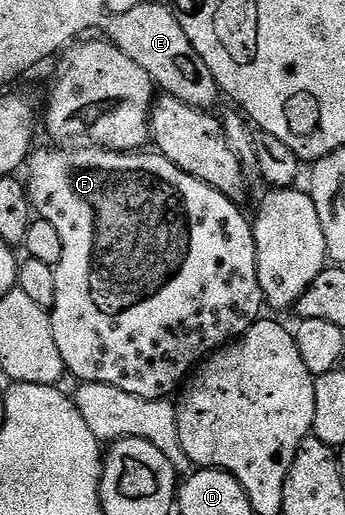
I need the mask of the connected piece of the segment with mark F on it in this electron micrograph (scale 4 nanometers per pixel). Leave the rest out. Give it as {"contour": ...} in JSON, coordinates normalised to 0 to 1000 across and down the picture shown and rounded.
{"contour":[[[110,285],[90,295],[70,322],[70,357],[87,383],[90,408],[119,427],[145,429],[151,441],[174,449],[174,466],[186,470],[186,495],[174,495],[174,511],[157,524],[162,588],[145,608],[151,643],[159,645],[162,668],[174,674],[203,732],[229,732],[223,738],[238,744],[275,740],[333,748],[348,751],[348,759],[371,759],[371,767],[406,767],[406,775],[481,775],[519,761],[522,750],[577,703],[719,645],[762,614],[765,579],[754,544],[745,542],[736,441],[667,384],[580,348],[522,332],[522,324],[455,293],[345,297],[336,289],[258,287],[191,291]]]}

